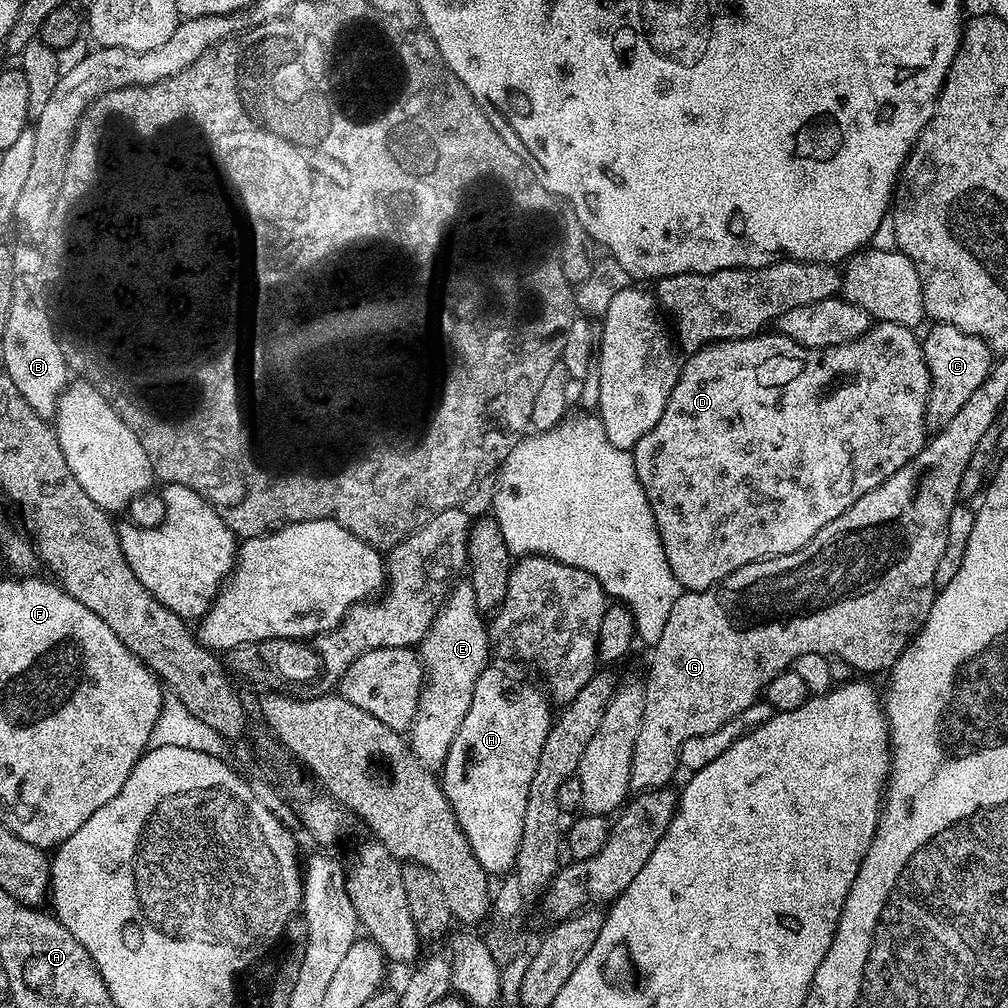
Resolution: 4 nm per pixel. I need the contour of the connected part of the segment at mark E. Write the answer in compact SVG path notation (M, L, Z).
M471 583L459 584L451 589L448 599L440 605L430 630L418 645L420 663L423 664L426 675L424 687L420 689L416 716L406 733L406 739L418 762L429 770L439 769L443 765L448 748L454 742L454 734L458 734L458 726L462 726L462 718L466 718L466 710L470 710L470 698L474 698L474 686L490 664L488 660L490 645L485 617L476 604Z

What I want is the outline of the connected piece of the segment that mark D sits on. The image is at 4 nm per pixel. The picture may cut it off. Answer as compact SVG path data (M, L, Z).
M882 320L873 323L868 332L857 340L829 348L803 348L785 336L768 335L748 336L745 340L719 340L717 344L708 344L691 353L688 361L679 365L679 376L657 424L630 449L634 470L654 514L670 570L674 570L674 578L681 589L690 592L706 590L750 562L778 558L782 554L794 554L802 550L802 546L806 546L810 538L822 530L822 526L834 522L838 514L846 514L846 510L850 510L850 506L854 506L862 494L874 490L886 482L886 478L902 470L902 466L917 456L926 443L924 415L932 377L924 361L921 337L913 329Z

